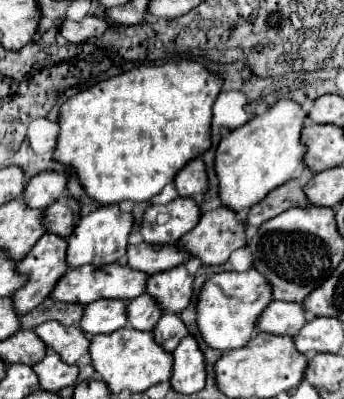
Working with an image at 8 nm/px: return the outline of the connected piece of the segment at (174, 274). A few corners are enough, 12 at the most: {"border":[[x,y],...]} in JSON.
{"border":[[183,265],[147,277],[145,293],[163,313],[191,301],[193,275]]}

